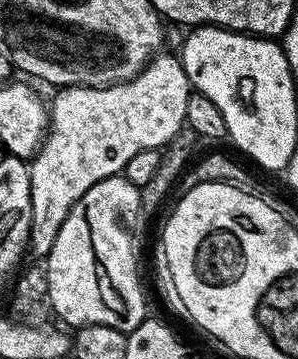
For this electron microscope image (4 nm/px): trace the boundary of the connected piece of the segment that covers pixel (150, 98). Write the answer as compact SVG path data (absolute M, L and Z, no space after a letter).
M156 54L141 69L140 72L131 80L126 80L120 84L114 84L108 88L73 88L63 86L55 93L55 97L49 104L49 127L43 137L43 142L39 146L39 151L29 160L29 171L31 174L31 243L29 245L30 255L33 257L46 258L53 250L53 242L57 242L57 234L61 234L61 226L65 222L65 218L69 214L69 210L73 210L73 206L81 197L86 194L90 188L97 186L97 182L101 182L110 176L117 176L122 173L123 167L129 162L129 158L133 158L133 154L141 154L141 150L149 150L150 148L162 149L172 138L186 125L185 106L189 103L192 94L192 86L189 78L183 69L182 59L178 55L163 56L164 54Z

